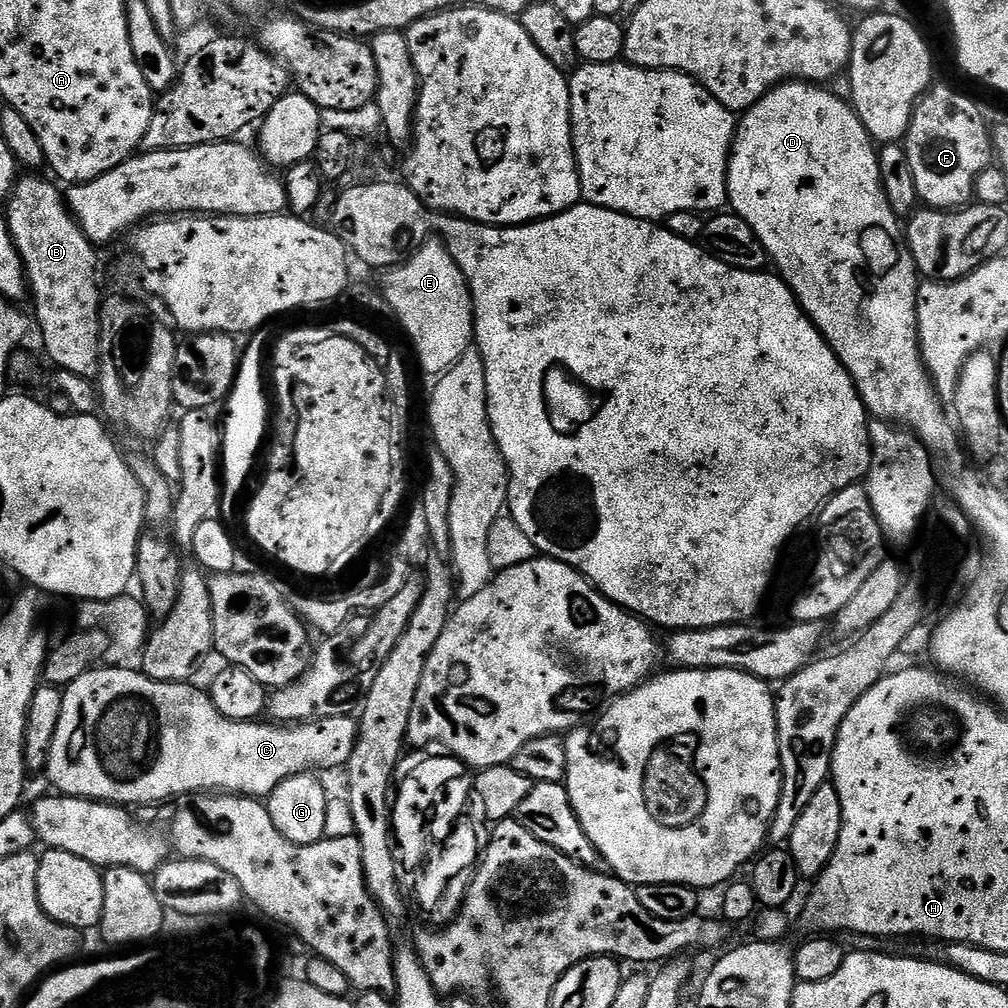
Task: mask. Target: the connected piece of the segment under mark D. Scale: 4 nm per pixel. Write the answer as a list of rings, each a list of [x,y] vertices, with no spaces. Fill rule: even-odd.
[[[785,82],[772,88],[753,108],[748,109],[739,117],[736,136],[732,139],[732,157],[728,159],[728,204],[731,211],[742,217],[750,226],[750,230],[754,230],[754,234],[758,234],[774,268],[776,264],[775,271],[780,279],[788,285],[788,289],[796,295],[800,309],[809,316],[812,325],[822,333],[824,341],[844,364],[845,370],[855,382],[858,394],[869,413],[877,421],[899,422],[901,425],[907,426],[929,453],[952,452],[956,448],[956,440],[958,444],[958,432],[950,416],[950,421],[948,421],[948,416],[944,413],[943,406],[940,405],[941,397],[938,395],[936,387],[932,385],[932,377],[924,367],[924,358],[920,355],[920,328],[916,325],[916,295],[921,281],[918,279],[912,251],[908,248],[905,229],[896,213],[893,212],[890,202],[886,198],[886,190],[882,186],[877,145],[868,135],[866,126],[862,126],[851,103],[847,99],[839,100],[834,93],[827,92],[828,90],[827,87],[819,84]]]

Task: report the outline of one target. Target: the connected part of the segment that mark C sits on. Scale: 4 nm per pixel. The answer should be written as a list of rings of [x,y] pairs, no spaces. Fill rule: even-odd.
[[[97,666],[89,667],[88,671],[83,672],[78,679],[74,681],[74,683],[67,685],[63,689],[64,697],[62,698],[62,714],[58,718],[58,730],[54,730],[54,738],[52,739],[52,745],[50,746],[50,754],[48,755],[48,767],[46,769],[46,777],[48,776],[48,780],[50,783],[56,787],[55,791],[57,793],[63,794],[65,796],[80,796],[84,800],[102,800],[106,804],[118,804],[121,806],[133,806],[132,804],[156,804],[159,800],[168,800],[171,801],[173,798],[183,797],[185,794],[212,794],[212,793],[220,793],[220,794],[235,794],[237,796],[250,796],[253,798],[267,798],[270,793],[272,793],[278,785],[286,778],[290,778],[291,776],[299,776],[301,774],[307,773],[309,770],[320,770],[316,768],[340,768],[343,769],[345,765],[348,763],[348,759],[350,758],[350,754],[354,750],[354,746],[356,745],[356,733],[358,731],[358,724],[355,719],[351,715],[347,716],[327,716],[326,718],[322,718],[321,720],[306,720],[303,722],[288,722],[288,723],[280,723],[280,722],[267,722],[268,724],[264,724],[265,722],[253,722],[250,720],[231,720],[230,718],[226,718],[222,715],[219,710],[213,706],[212,697],[208,695],[207,691],[203,687],[195,688],[192,685],[192,682],[181,682],[181,683],[172,683],[170,681],[158,681],[152,680],[151,677],[145,675],[144,672],[137,670],[135,668],[118,668],[122,666],[112,666],[116,668],[96,668]]]

